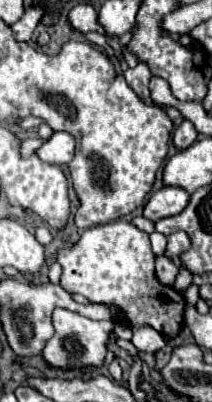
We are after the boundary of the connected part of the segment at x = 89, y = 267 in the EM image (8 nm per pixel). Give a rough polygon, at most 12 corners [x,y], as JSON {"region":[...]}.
{"region":[[88,228],[56,256],[62,288],[174,340],[184,296],[148,234]]}

